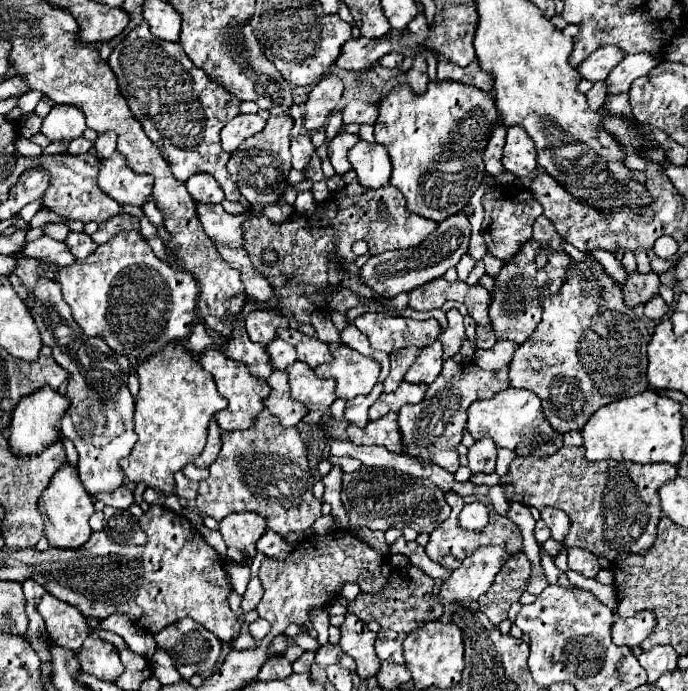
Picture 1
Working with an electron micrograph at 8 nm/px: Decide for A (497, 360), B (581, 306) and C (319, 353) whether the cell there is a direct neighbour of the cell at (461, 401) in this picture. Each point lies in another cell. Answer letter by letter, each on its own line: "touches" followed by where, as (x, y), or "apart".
A: touches (488, 369)
B: touches (508, 376)
C: apart

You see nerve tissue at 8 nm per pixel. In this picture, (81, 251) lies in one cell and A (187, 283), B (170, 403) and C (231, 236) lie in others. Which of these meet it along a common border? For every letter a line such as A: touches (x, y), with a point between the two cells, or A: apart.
A: touches (88, 255)
B: apart
C: apart

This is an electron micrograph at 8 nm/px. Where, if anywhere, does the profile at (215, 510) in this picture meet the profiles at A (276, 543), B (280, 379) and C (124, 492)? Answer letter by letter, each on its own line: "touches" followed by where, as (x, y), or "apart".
A: touches (276, 532)
B: touches (279, 419)
C: apart

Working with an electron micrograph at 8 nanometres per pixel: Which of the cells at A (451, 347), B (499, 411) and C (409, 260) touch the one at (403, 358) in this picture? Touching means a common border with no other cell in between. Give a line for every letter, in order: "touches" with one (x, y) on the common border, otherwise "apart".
A: apart
B: apart
C: apart

